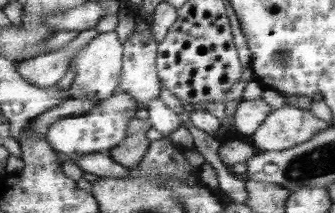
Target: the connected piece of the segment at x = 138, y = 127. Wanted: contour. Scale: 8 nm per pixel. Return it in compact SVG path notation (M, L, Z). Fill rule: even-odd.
M133 117L128 122L128 132L123 142L109 150L109 156L125 168L134 167L146 153L150 141L145 132L151 128L148 120Z

